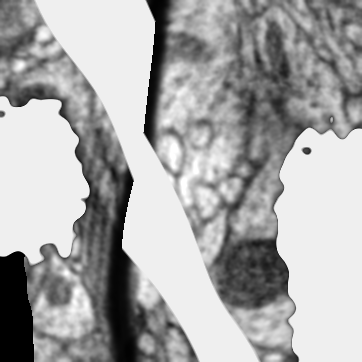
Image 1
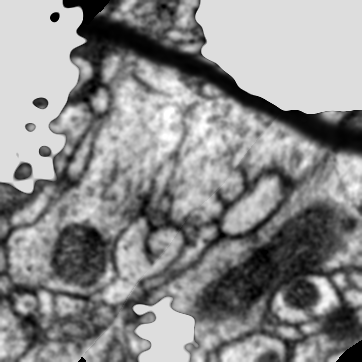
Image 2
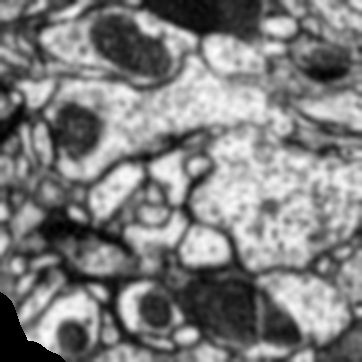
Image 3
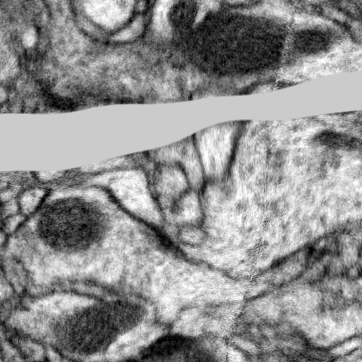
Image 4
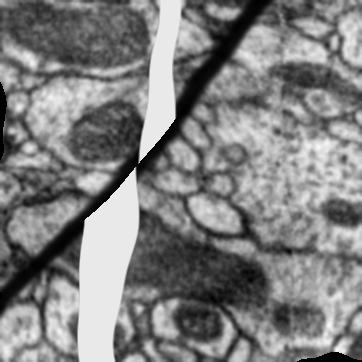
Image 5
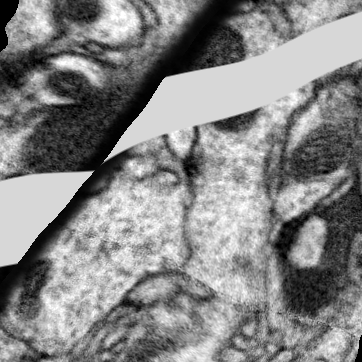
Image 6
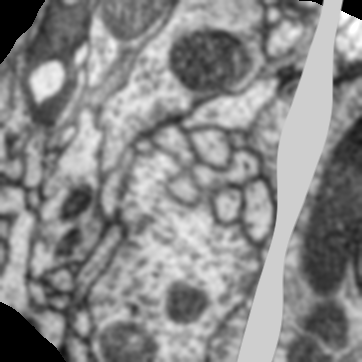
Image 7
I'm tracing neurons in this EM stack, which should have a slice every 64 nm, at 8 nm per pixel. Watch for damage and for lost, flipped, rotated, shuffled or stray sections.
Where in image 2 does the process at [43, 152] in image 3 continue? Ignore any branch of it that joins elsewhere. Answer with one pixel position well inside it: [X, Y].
[67, 305]

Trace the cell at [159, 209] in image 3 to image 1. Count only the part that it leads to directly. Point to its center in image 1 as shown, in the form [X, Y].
[206, 200]

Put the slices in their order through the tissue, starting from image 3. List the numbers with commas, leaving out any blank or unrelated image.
3, 4, 6, 2, 5, 7, 1

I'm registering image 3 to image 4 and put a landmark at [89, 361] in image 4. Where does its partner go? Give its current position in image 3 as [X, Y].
[118, 6]

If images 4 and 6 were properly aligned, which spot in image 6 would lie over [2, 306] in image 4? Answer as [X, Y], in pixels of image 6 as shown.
[340, 74]

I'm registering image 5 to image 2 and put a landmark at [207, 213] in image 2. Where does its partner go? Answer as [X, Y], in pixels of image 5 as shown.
[184, 172]

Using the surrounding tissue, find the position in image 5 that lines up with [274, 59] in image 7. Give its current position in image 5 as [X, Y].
[61, 168]

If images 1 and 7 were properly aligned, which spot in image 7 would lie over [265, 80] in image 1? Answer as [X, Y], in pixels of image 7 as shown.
[106, 204]

